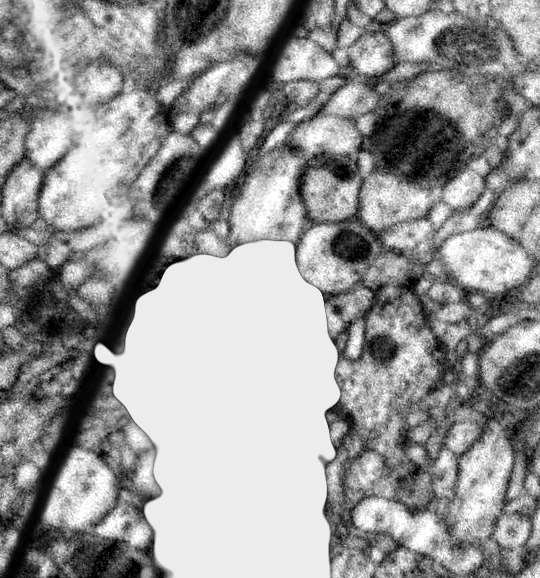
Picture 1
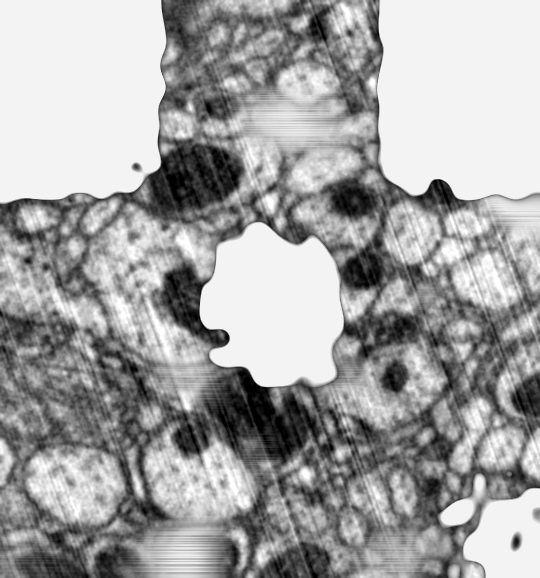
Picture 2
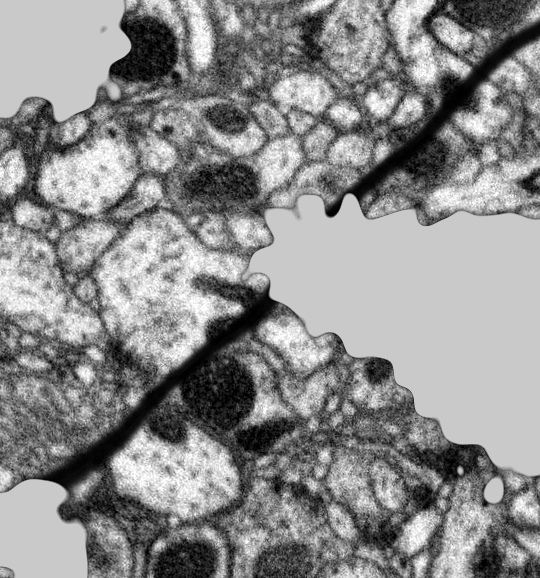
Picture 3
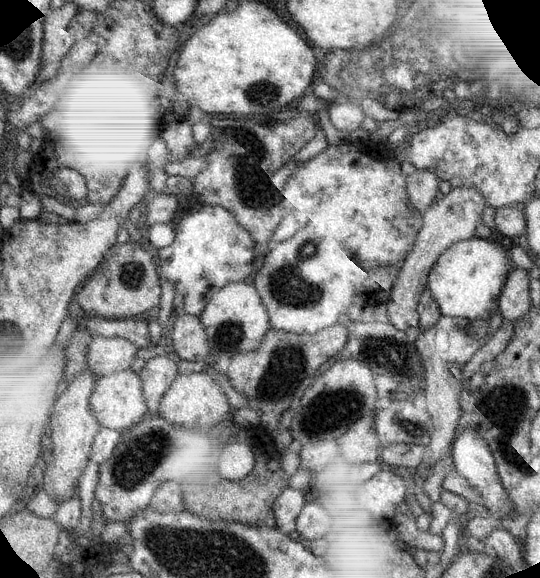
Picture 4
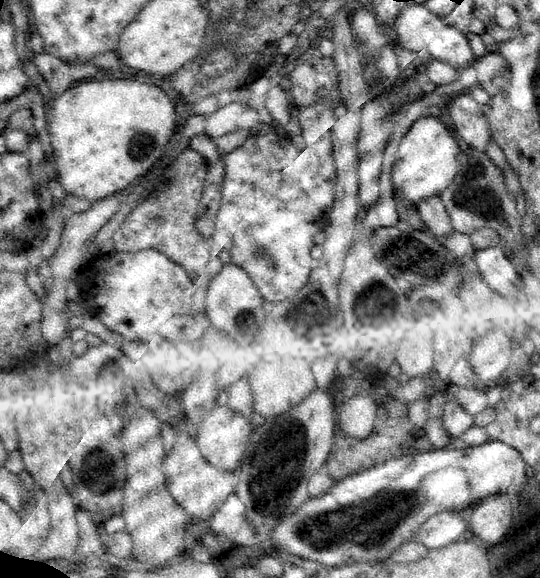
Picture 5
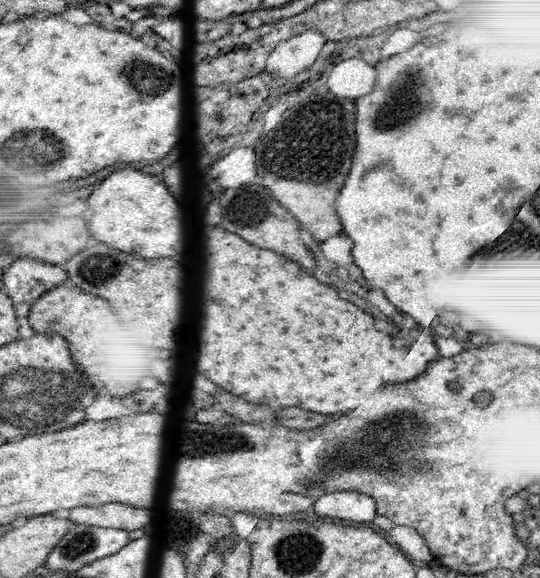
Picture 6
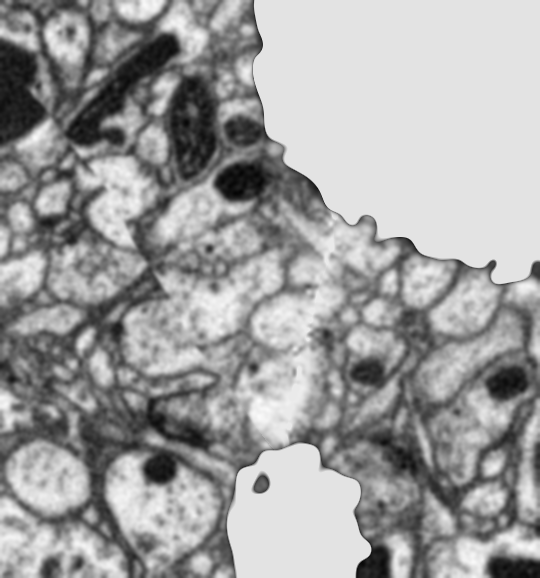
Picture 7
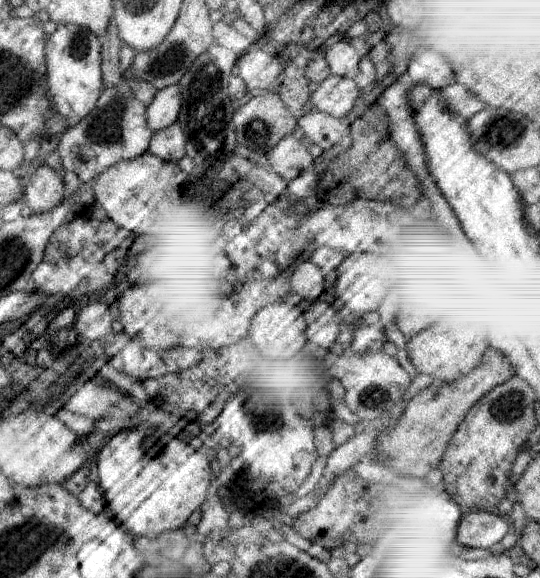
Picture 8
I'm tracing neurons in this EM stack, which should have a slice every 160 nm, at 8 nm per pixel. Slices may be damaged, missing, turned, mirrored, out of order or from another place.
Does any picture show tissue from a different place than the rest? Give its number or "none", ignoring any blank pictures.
6

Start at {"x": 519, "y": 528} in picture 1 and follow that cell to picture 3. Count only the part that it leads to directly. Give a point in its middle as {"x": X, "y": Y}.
{"x": 525, "y": 511}

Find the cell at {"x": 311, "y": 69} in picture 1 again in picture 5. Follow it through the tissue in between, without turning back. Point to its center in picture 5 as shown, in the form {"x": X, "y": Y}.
{"x": 487, "y": 359}

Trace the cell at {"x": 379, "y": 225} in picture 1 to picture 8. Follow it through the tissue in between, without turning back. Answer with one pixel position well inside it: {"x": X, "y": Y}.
{"x": 364, "y": 279}

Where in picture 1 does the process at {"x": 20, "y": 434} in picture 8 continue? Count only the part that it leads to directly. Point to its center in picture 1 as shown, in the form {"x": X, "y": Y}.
{"x": 65, "y": 487}

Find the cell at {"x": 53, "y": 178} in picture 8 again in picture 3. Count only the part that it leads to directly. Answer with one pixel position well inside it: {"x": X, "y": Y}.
{"x": 73, "y": 125}

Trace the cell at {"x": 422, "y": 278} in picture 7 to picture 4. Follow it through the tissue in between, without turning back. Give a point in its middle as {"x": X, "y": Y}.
{"x": 116, "y": 402}

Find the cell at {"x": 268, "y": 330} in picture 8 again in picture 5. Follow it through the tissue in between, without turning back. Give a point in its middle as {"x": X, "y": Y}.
{"x": 233, "y": 304}

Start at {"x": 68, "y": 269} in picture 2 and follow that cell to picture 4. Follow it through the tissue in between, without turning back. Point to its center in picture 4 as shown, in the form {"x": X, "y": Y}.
{"x": 453, "y": 217}

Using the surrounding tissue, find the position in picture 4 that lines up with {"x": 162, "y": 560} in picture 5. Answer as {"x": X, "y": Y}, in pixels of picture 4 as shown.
{"x": 4, "y": 446}

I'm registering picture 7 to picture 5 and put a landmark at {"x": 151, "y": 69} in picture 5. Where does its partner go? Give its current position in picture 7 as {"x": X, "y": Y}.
{"x": 90, "y": 486}

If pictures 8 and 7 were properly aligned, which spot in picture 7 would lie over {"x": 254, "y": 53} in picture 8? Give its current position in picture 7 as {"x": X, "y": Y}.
{"x": 243, "y": 49}

